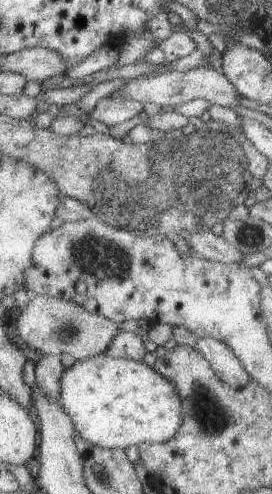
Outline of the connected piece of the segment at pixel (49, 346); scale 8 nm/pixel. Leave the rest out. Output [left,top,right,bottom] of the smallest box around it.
[16,296,120,361]

